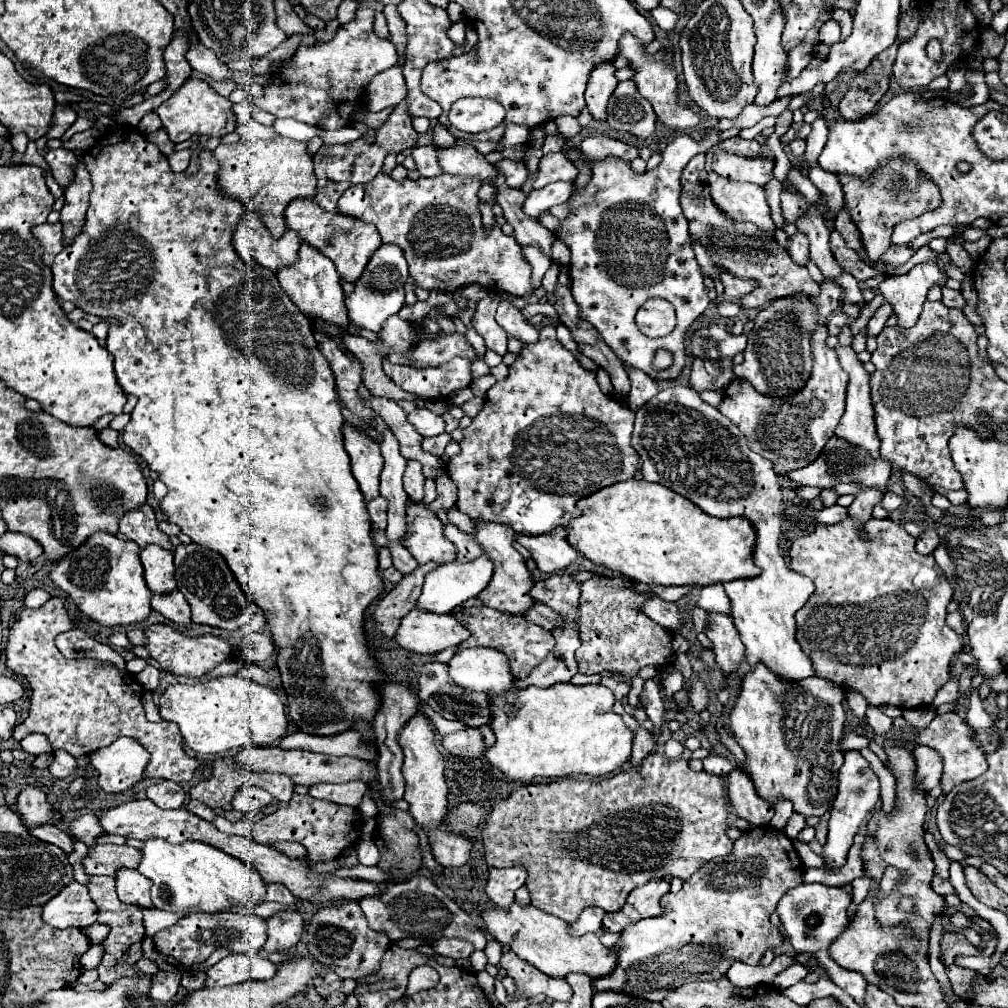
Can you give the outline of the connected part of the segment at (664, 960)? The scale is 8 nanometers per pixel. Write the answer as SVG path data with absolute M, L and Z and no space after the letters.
M768 826L746 830L746 832L734 842L732 854L728 854L726 858L718 858L718 860L706 862L694 876L690 876L690 878L684 882L684 886L682 886L682 890L680 890L678 894L672 894L672 892L670 892L670 894L666 894L666 896L660 900L660 904L662 904L662 908L664 908L664 914L662 914L662 916L644 918L644 920L640 920L640 922L628 926L628 928L620 934L620 938L618 938L618 944L620 944L620 946L618 946L618 948L612 948L612 952L614 952L616 958L618 958L618 962L616 962L616 966L614 966L614 970L612 970L610 974L600 976L600 978L594 978L594 988L596 988L598 992L612 990L612 992L622 992L622 994L628 994L628 996L644 998L644 1000L650 1000L650 1002L662 1002L662 1000L668 996L668 992L672 992L672 990L676 990L676 988L680 988L680 986L684 986L684 984L688 984L688 982L720 978L722 974L728 972L728 968L730 968L732 962L744 962L744 964L756 966L756 964L760 962L762 954L766 952L766 948L776 948L776 946L782 942L780 930L778 930L774 924L770 924L770 914L776 910L776 904L778 904L778 900L784 896L784 892L788 892L790 888L798 886L800 882L802 882L802 862L800 862L800 858L798 858L798 852L796 852L792 840L790 840L782 830L768 828Z

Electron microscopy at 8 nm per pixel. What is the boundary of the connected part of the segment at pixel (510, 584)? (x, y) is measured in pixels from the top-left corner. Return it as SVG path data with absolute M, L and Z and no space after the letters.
M472 520L474 522L474 532L472 538L482 546L484 554L492 560L494 564L494 574L490 584L478 594L478 598L494 610L506 612L506 614L524 614L534 600L530 598L530 586L534 586L534 580L530 578L530 572L526 568L524 558L516 552L514 548L514 530L510 526L494 524L494 522L482 522L482 520Z

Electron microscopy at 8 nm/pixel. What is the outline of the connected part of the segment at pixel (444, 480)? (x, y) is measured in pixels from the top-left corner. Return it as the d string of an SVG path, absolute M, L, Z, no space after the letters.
M444 470L444 472L440 472L434 480L436 480L436 486L438 486L438 498L430 504L430 508L432 508L434 512L452 508L452 504L456 502L456 490L458 490L458 488L456 488L456 484L452 482L450 474Z

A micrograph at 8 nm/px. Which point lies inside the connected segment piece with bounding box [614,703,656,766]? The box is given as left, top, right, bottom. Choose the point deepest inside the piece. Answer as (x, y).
(642, 746)

